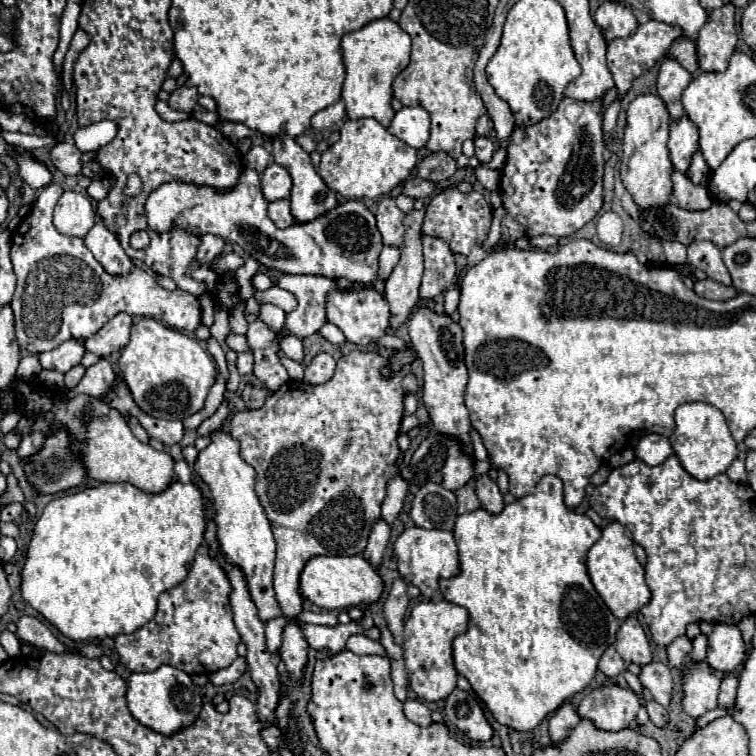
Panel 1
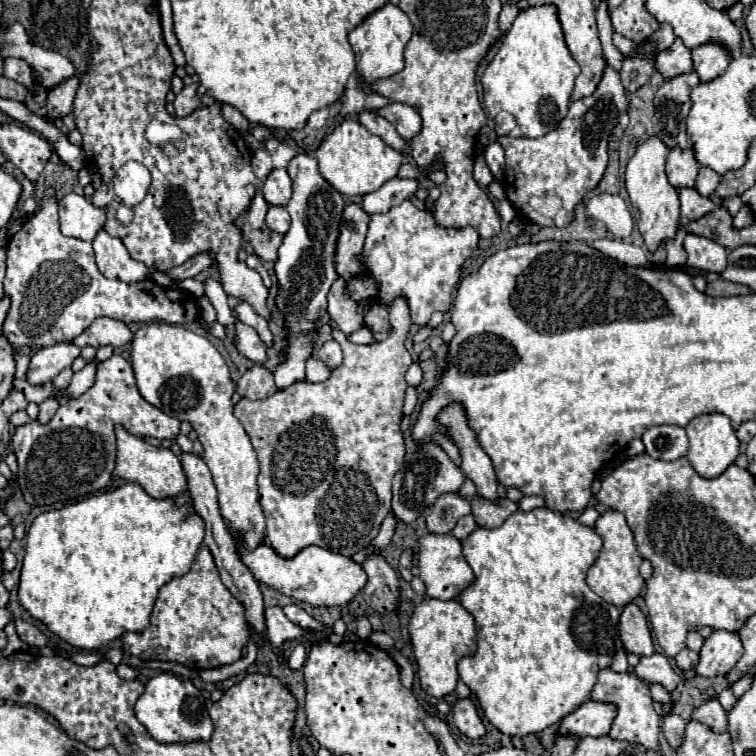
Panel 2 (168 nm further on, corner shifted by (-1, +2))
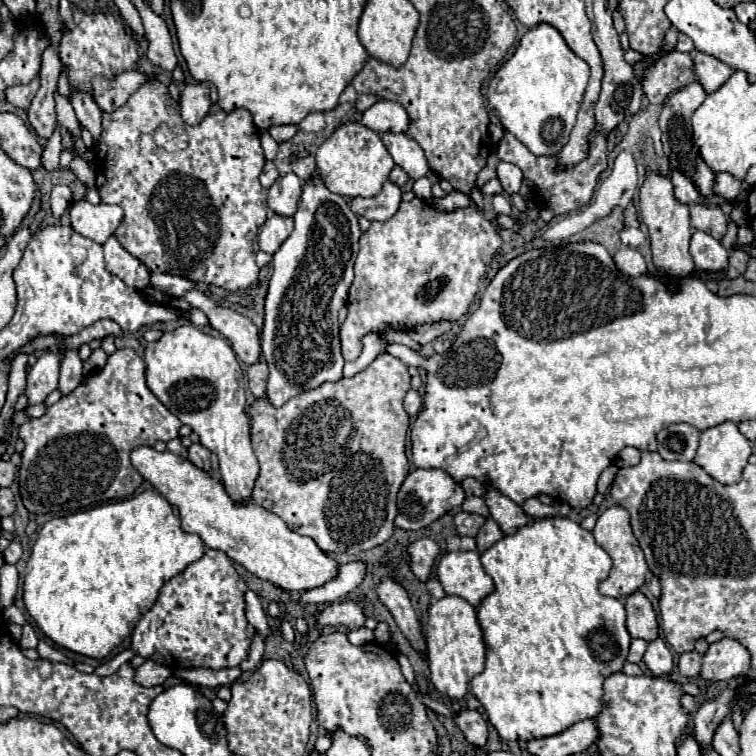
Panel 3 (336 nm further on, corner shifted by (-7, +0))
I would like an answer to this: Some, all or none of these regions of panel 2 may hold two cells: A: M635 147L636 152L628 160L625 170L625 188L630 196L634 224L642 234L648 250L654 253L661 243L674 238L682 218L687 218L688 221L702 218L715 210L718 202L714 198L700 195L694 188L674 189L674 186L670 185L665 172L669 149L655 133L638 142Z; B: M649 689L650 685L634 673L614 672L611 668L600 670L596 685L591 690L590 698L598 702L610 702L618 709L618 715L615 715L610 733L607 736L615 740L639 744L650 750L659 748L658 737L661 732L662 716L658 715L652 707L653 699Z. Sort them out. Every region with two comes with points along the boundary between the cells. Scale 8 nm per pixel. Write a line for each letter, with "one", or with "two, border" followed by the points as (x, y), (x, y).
A: two, border (679, 189), (678, 201), (682, 217)
B: one

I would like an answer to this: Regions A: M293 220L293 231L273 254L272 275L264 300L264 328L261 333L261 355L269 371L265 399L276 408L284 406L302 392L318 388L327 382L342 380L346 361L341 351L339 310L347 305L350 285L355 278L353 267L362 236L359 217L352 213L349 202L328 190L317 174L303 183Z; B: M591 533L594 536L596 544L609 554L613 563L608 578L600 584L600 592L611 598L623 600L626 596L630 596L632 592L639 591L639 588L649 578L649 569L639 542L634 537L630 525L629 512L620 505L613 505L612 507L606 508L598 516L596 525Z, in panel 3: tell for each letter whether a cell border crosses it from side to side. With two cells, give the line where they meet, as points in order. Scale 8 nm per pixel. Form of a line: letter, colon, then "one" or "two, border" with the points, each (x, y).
A: one
B: one

